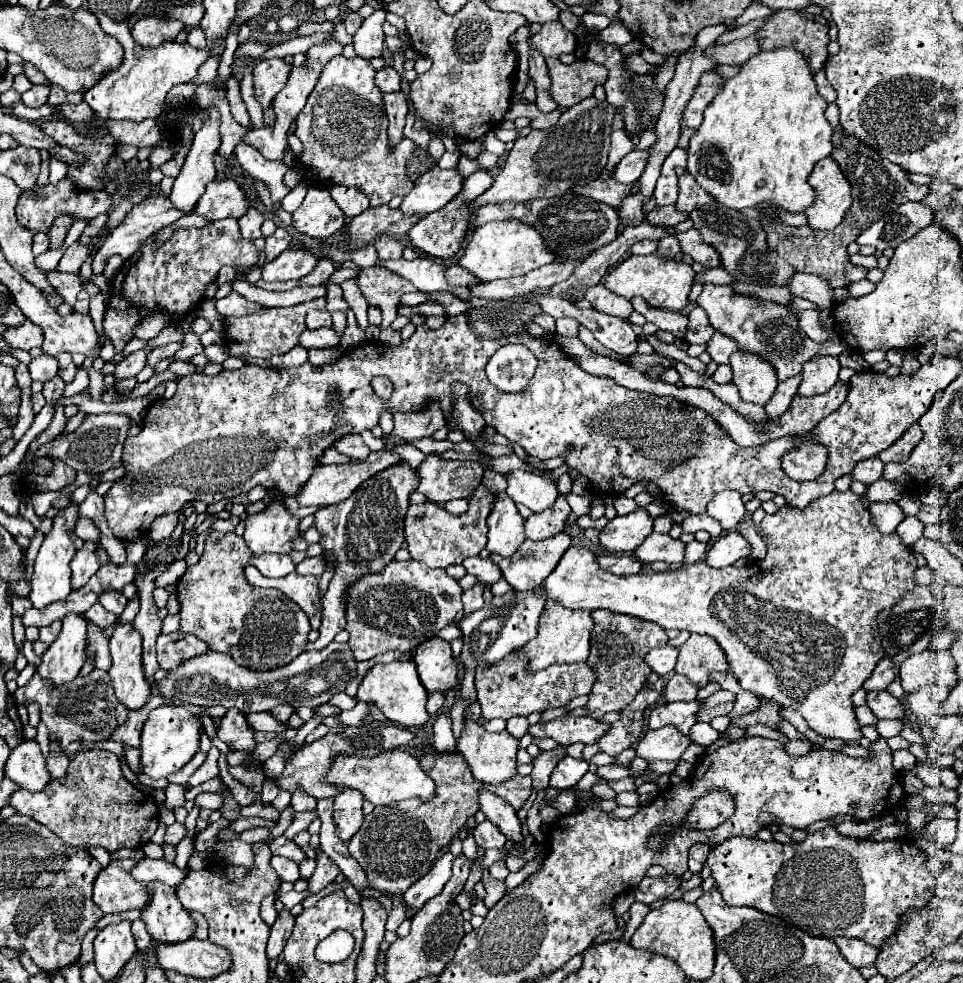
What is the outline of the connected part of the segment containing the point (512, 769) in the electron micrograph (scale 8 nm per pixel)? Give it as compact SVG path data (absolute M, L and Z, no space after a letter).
M466 717L464 719L464 729L458 739L458 751L466 757L474 777L482 783L504 783L510 777L516 775L516 753L518 753L518 739L512 737L508 731L500 733L490 733L486 731L478 721Z

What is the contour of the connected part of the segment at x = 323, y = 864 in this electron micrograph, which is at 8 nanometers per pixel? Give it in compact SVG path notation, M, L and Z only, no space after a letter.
M316 849L316 855L318 855L318 859L316 859L318 865L316 865L314 875L310 877L310 887L308 887L308 891L312 891L312 893L322 891L340 873L340 869L336 869L336 863L330 857L326 857L320 849Z

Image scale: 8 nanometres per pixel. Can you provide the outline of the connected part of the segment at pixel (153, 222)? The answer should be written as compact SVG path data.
M162 195L150 197L142 205L136 205L136 209L132 209L132 213L128 213L128 219L124 219L124 225L120 225L120 229L114 229L110 233L110 237L106 239L106 243L102 245L102 249L96 253L96 257L92 261L92 271L96 275L100 275L106 267L106 261L110 255L121 253L123 260L130 258L132 253L136 253L136 245L140 245L140 241L144 241L144 237L150 237L152 233L160 231L162 227L172 225L182 215L186 215L186 213L176 209L172 205L172 201Z

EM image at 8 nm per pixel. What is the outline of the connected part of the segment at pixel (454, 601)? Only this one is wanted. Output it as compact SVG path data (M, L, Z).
M390 561L378 573L366 573L358 577L346 589L346 631L350 635L348 645L354 661L368 661L388 651L414 651L424 641L436 637L446 625L450 625L462 611L462 587L444 569L432 569L420 561Z

